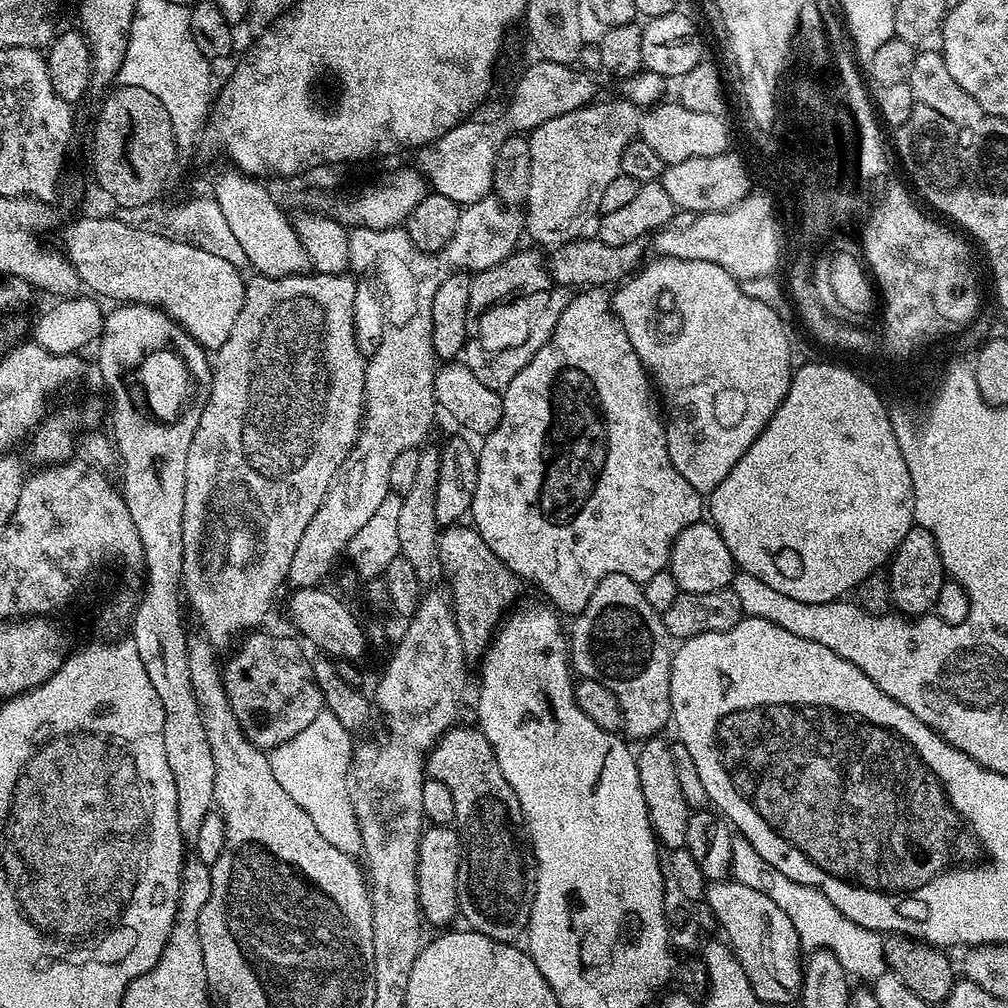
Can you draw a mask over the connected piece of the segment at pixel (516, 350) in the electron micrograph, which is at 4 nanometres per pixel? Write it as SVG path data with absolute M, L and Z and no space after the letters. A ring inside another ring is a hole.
M553 286L487 308L480 316L474 335L464 346L463 363L483 385L497 390L508 388L510 382L514 382L514 374L518 374L554 334L554 326L558 326L558 318L562 310L566 310L569 299L569 289Z

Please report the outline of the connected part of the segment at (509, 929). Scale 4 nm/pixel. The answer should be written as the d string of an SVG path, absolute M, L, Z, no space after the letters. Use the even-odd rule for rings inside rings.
M453 726L445 732L444 737L440 739L432 747L432 751L426 757L426 772L429 777L438 782L442 782L442 786L446 786L446 790L450 790L450 795L454 798L454 814L456 815L454 827L460 833L460 845L464 851L458 870L458 902L460 903L459 915L464 916L464 920L469 929L474 932L481 932L486 938L494 938L495 940L503 940L505 942L516 942L525 935L528 919L530 918L530 910L532 909L532 893L533 885L530 883L530 876L524 873L524 856L520 853L520 836L522 840L522 825L524 824L524 815L522 814L522 806L518 802L518 794L514 794L514 789L510 787L510 782L506 782L506 774L502 774L502 770L496 761L494 750L490 746L490 742L484 737L479 727L460 728L461 726Z

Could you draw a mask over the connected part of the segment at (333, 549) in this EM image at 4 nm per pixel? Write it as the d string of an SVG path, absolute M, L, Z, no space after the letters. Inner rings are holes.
M488 195L476 203L465 205L458 218L456 232L451 240L446 243L439 251L424 252L417 248L413 240L410 238L405 227L399 228L370 228L370 227L353 227L349 231L348 241L350 242L350 264L349 269L355 274L360 272L380 274L380 280L384 284L386 294L382 297L383 303L388 303L388 309L384 312L384 333L380 336L380 345L376 348L376 353L370 356L366 364L366 390L364 391L364 419L360 421L360 435L356 438L356 444L350 450L350 454L346 458L346 462L342 462L342 466L338 470L338 474L334 478L334 482L326 490L326 498L322 498L322 506L318 506L318 514L314 514L314 518L310 518L310 526L306 526L306 534L302 534L302 542L298 542L298 550L294 550L294 558L290 562L290 570L288 571L287 583L293 584L293 589L315 588L325 583L324 579L328 576L328 571L336 564L336 559L342 554L347 553L348 543L354 538L354 534L358 534L358 530L362 530L362 526L366 526L366 522L370 522L370 518L374 518L378 506L382 506L382 498L390 495L390 466L394 462L394 458L398 458L398 454L402 454L402 450L410 450L411 448L420 448L425 443L424 440L428 436L428 431L432 428L432 423L438 415L437 402L435 400L434 386L432 378L434 373L434 353L432 351L432 307L434 306L434 293L438 290L440 284L455 272L469 272L472 274L489 269L490 266L497 265L498 262L511 256L517 249L520 236L523 237L525 231L523 211L519 207L506 206L494 195Z

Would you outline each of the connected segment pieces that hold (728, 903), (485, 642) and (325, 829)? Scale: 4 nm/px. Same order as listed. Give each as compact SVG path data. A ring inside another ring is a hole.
M734 878L711 881L705 887L703 903L708 904L713 918L720 923L725 936L723 939L738 958L756 997L769 1006L792 1003L795 1005L801 999L802 949L798 934L794 930L794 922L790 922L786 910L782 910L782 906L778 906L774 898L762 894L760 890L754 890L752 886L742 886L742 882Z
M464 522L445 527L439 533L436 554L439 567L444 567L444 572L448 575L447 587L452 594L452 613L458 634L462 638L465 657L483 657L496 635L496 629L513 607L511 604L520 592L521 581L516 573L504 567L494 550L486 546L475 527Z
M327 710L318 714L302 734L290 738L290 742L271 749L268 761L278 778L278 786L310 814L310 822L318 826L318 834L338 846L347 856L355 857L363 849L358 830L358 818L354 814L350 791L350 769L354 751L354 736L346 726Z

